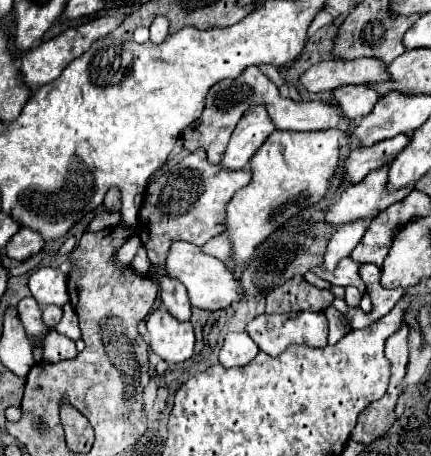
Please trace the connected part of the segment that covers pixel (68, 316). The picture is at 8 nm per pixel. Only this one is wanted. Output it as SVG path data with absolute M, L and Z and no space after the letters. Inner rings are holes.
M65 306L63 310L63 320L55 326L55 330L67 338L71 338L73 342L81 340L81 330L79 330L79 322L75 318L75 310L71 306Z

